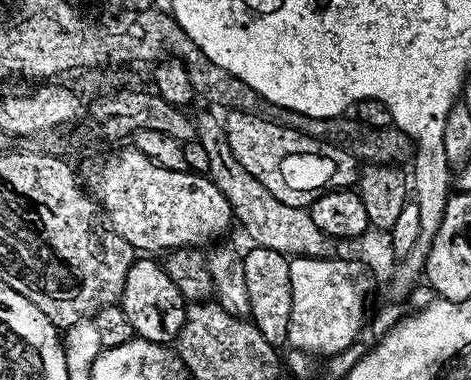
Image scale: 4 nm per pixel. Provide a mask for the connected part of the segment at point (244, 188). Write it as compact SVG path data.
M208 112L195 114L194 121L196 139L202 142L206 155L210 157L210 170L207 175L216 183L218 190L222 190L226 202L230 202L233 217L248 231L251 243L261 248L278 250L289 258L327 257L329 237L325 236L322 230L318 230L318 226L314 226L307 210L286 206L286 202L274 198L274 194L270 194L270 190L266 190L266 186L262 186L262 182L258 182L254 174L246 174L246 170L242 170L238 158L234 158L234 150L230 150L230 142L224 137L223 123L219 119L215 120Z

